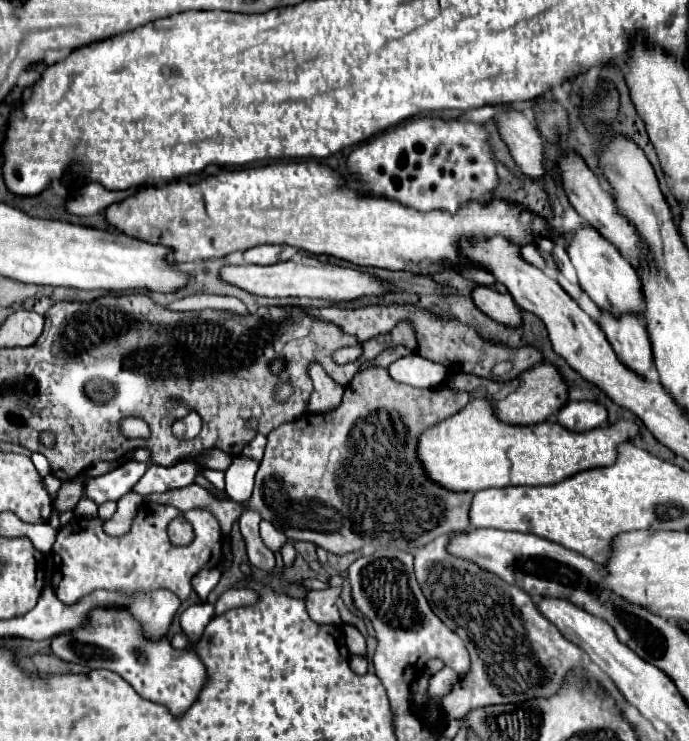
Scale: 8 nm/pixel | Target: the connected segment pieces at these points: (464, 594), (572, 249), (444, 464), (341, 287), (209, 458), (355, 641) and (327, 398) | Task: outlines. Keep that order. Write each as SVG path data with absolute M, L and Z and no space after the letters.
M457 533L437 537L437 541L431 541L427 547L415 551L415 575L423 595L427 597L435 615L465 641L471 653L471 673L461 677L451 689L451 695L443 699L443 711L449 719L461 719L465 713L477 707L497 703L521 703L529 697L551 697L561 689L565 675L571 669L579 669L581 649L567 641L559 633L559 629L539 613L529 593L517 589L517 585L501 581L497 575L483 571L479 565L471 561L451 555L447 551L447 545L453 535Z
M579 227L577 231L573 231L571 237L567 239L567 255L577 271L581 289L601 309L607 309L613 315L637 313L643 319L639 275L631 267L631 263L617 251L617 247L613 243L609 243L599 231L595 231L593 227Z
M471 399L465 409L461 409L449 419L443 419L435 427L427 429L425 433L421 433L419 457L429 477L433 477L439 485L447 485L447 489L475 493L489 487L553 485L587 469L609 467L617 461L617 447L637 437L639 437L639 427L635 421L629 421L629 419L621 419L613 425L595 427L583 433L569 431L563 425L553 421L543 421L535 425L507 425L495 415L495 409L487 399Z
M303 255L297 261L285 261L275 265L225 265L219 269L219 277L225 283L231 283L243 291L261 297L319 297L329 299L331 303L343 303L359 299L361 295L383 295L391 289L389 283L379 281L375 275L355 271L351 267L339 267L323 263L317 257Z
M219 449L217 451L209 451L209 453L203 453L201 457L197 459L191 459L195 463L199 463L201 467L207 467L207 469L219 469L219 471L225 471L229 465L231 465L231 459L227 453L221 453Z
M343 623L343 631L345 631L345 641L347 641L347 649L353 655L365 655L365 637L359 633L357 627Z
M311 363L309 365L309 377L313 381L313 393L307 403L307 409L311 413L327 413L333 411L343 397L341 385L337 385L321 365Z

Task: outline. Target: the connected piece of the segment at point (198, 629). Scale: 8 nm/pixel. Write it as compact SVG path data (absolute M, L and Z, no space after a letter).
M201 603L201 605L191 605L187 607L181 617L179 617L179 625L183 629L183 633L195 643L203 629L207 627L207 623L211 621L211 617L215 615L215 609L211 603Z

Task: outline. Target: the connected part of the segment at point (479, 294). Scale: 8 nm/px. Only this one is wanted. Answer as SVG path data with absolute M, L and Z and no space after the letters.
M475 283L473 285L473 291L471 291L471 297L473 297L473 303L483 313L487 313L491 319L495 319L495 321L499 321L503 325L509 325L509 327L521 325L519 309L513 303L513 297L511 295L501 295L493 287Z

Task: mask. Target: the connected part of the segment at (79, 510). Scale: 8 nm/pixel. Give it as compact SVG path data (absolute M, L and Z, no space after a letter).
M83 497L75 507L77 517L95 517L97 515L97 503L89 501L89 497Z

